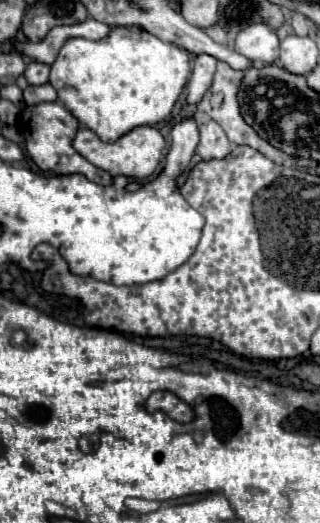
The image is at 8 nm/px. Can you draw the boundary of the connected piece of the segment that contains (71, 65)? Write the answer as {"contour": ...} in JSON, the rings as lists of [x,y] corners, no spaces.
{"contour":[[[116,26],[102,40],[86,40],[86,38],[70,38],[56,62],[52,64],[50,84],[58,92],[58,100],[74,114],[74,118],[96,132],[104,142],[116,142],[122,134],[138,128],[138,126],[154,126],[170,116],[172,106],[176,104],[184,84],[190,76],[190,54],[174,44],[162,42],[150,32],[130,26]]]}

